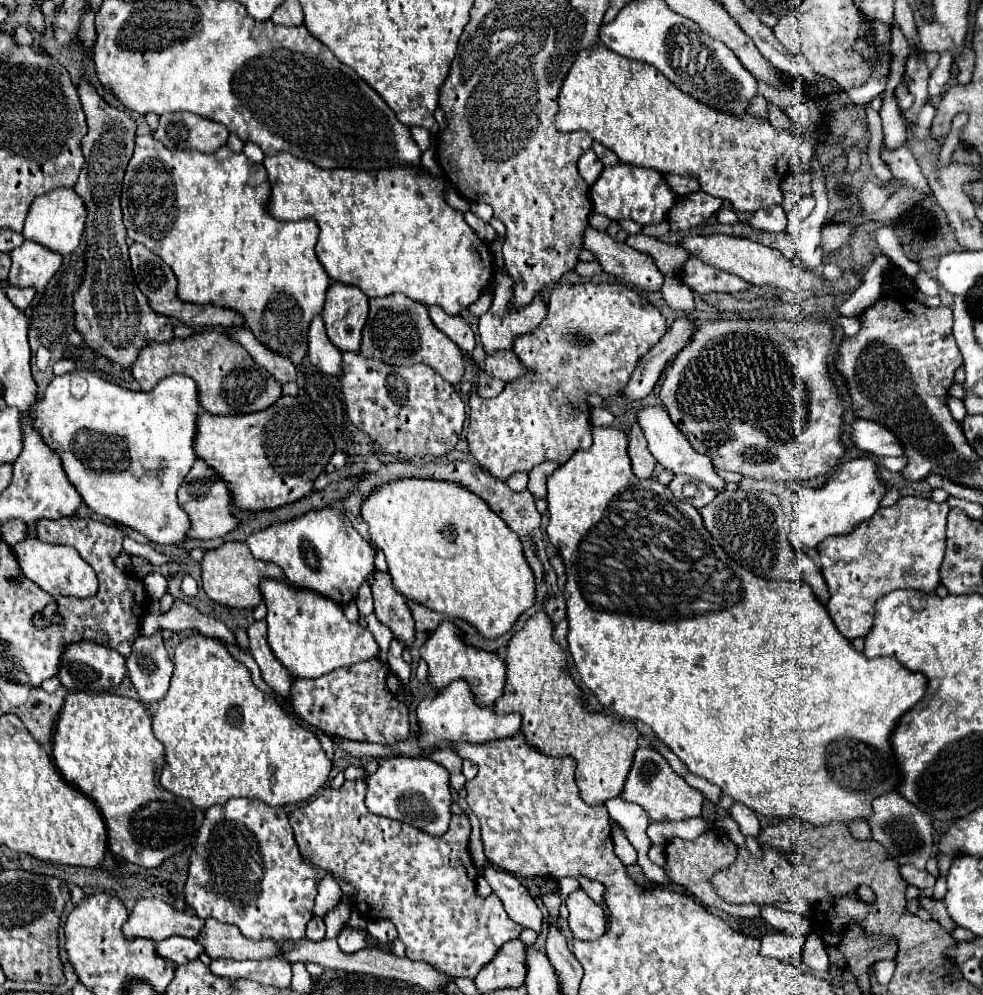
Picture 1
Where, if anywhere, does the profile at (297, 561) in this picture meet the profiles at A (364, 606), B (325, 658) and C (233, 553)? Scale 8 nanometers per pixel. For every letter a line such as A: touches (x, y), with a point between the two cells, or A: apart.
A: touches (358, 588)
B: touches (314, 591)
C: touches (265, 560)

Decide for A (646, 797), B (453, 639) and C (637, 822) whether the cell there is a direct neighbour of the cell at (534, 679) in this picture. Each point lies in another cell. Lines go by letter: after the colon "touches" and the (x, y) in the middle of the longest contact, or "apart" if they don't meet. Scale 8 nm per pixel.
A: touches (629, 769)
B: touches (503, 685)
C: touches (611, 799)

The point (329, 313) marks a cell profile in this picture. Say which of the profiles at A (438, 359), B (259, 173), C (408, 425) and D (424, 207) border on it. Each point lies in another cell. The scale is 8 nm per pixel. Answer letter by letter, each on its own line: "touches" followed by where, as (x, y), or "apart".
A: touches (364, 324)
B: touches (324, 298)
C: touches (351, 351)
D: touches (353, 286)

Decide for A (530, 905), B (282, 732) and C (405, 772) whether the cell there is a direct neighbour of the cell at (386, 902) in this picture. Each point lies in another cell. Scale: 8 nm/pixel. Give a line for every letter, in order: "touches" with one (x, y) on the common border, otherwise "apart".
A: touches (506, 912)
B: touches (311, 797)
C: touches (400, 820)

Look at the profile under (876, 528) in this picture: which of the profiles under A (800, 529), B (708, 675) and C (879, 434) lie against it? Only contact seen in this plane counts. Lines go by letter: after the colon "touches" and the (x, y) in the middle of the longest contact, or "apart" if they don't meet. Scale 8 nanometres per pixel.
A: touches (851, 531)
B: touches (835, 625)
C: apart

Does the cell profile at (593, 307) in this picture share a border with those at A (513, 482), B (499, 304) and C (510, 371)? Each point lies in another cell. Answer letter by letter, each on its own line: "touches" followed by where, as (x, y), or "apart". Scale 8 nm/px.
A: touches (516, 472)
B: touches (532, 330)
C: touches (520, 363)

